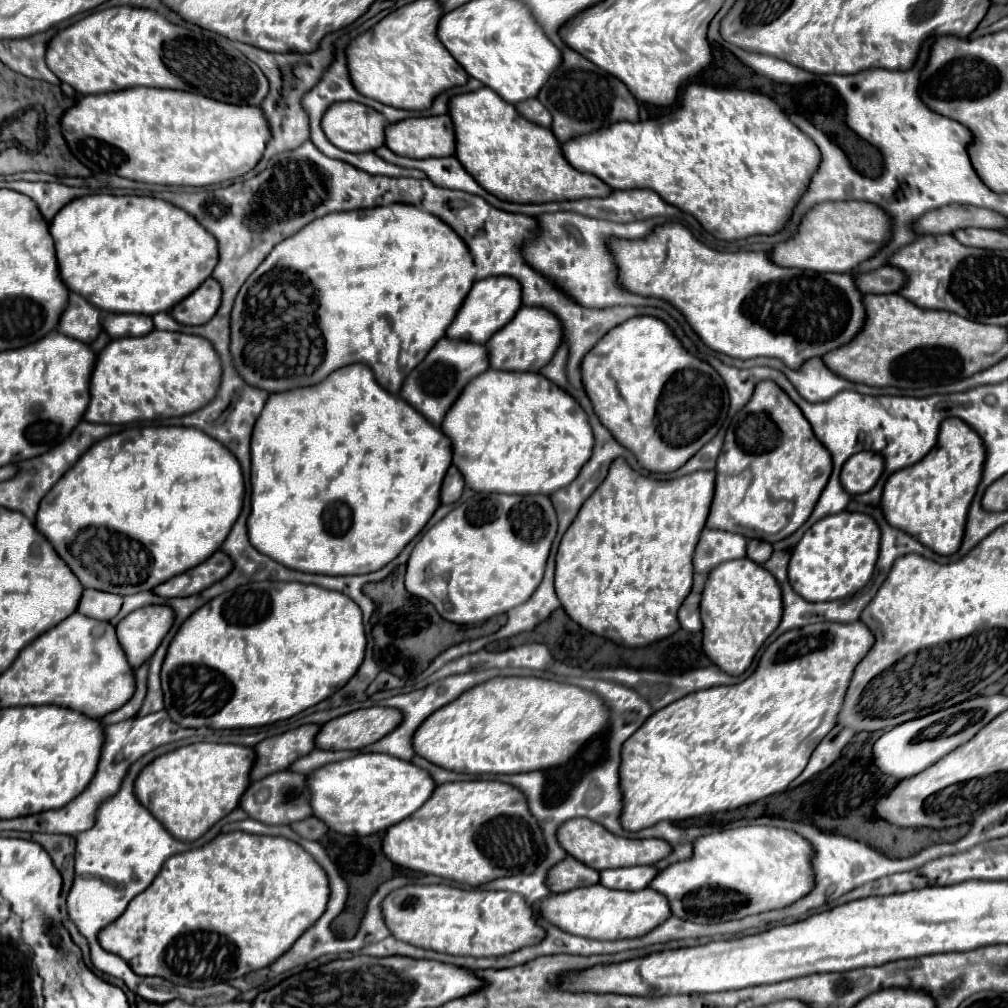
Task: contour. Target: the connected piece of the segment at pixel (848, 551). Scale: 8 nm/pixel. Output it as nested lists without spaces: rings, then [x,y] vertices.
[[[840,512],[818,520],[796,544],[788,564],[788,578],[804,600],[840,600],[860,590],[872,576],[880,548],[880,530],[872,516],[862,512]]]

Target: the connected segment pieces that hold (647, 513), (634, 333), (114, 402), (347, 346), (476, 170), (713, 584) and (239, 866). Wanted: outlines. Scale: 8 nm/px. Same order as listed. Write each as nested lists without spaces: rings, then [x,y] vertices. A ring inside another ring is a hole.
[[[614,460],[608,476],[604,478],[604,482],[594,490],[594,494],[582,504],[578,516],[574,518],[574,522],[570,524],[570,528],[564,532],[560,546],[558,546],[558,554],[556,554],[556,594],[558,600],[562,604],[562,608],[566,610],[566,614],[580,624],[582,628],[586,628],[588,632],[596,632],[598,636],[604,636],[612,642],[620,642],[624,646],[646,646],[650,642],[656,642],[660,638],[666,638],[670,634],[674,634],[680,624],[676,618],[676,612],[680,608],[680,604],[684,602],[684,598],[690,594],[692,588],[692,554],[694,554],[694,546],[698,542],[698,536],[706,524],[708,518],[708,510],[710,510],[710,502],[714,496],[714,472],[692,472],[686,476],[680,476],[676,480],[650,480],[644,478],[640,474],[636,474],[632,468],[626,466],[624,460]]]
[[[634,316],[610,330],[610,334],[582,358],[582,382],[600,422],[648,472],[666,474],[680,468],[716,436],[728,412],[728,392],[718,372],[710,364],[688,354],[670,328],[652,316]]]
[[[152,330],[138,338],[118,338],[112,340],[96,360],[90,376],[90,402],[82,416],[86,422],[94,424],[128,424],[136,420],[156,420],[190,414],[214,398],[220,384],[220,360],[212,344],[202,336]]]
[[[390,204],[390,206],[378,206],[370,210],[350,210],[350,212],[338,212],[338,214],[326,214],[310,224],[306,224],[302,230],[292,234],[290,238],[282,240],[274,250],[268,254],[268,258],[248,276],[248,280],[242,284],[242,288],[236,294],[234,308],[230,314],[230,354],[236,372],[242,376],[242,380],[254,388],[266,390],[266,392],[286,392],[302,386],[314,386],[322,382],[330,372],[348,366],[348,364],[368,364],[374,372],[376,382],[388,390],[390,394],[398,394],[404,378],[422,362],[422,358],[428,354],[428,350],[446,334],[446,328],[454,320],[460,304],[464,302],[470,286],[474,282],[474,262],[466,248],[466,244],[458,238],[458,234],[438,220],[436,216],[424,212],[422,208],[410,206],[410,204]],[[310,284],[316,288],[316,318],[318,318],[318,330],[324,338],[324,352],[310,352]]]
[[[480,88],[476,92],[452,96],[448,102],[450,118],[454,124],[456,134],[456,158],[466,166],[466,172],[484,188],[490,190],[496,198],[520,204],[540,204],[540,202],[558,202],[558,200],[578,200],[578,198],[592,198],[592,196],[606,196],[610,194],[610,186],[598,180],[592,174],[578,172],[572,168],[566,158],[562,156],[560,142],[554,138],[550,128],[542,128],[516,112],[516,108],[504,102],[494,90]]]
[[[740,558],[738,562],[722,562],[708,574],[706,586],[702,590],[700,618],[702,618],[702,648],[704,648],[704,654],[710,658],[712,664],[716,664],[726,674],[740,676],[750,666],[754,654],[764,644],[764,640],[780,624],[780,618],[782,618],[780,586],[770,572],[766,572],[760,564],[756,564],[748,558]]]
[[[228,832],[228,834],[218,834],[214,840],[210,840],[208,844],[182,852],[178,856],[170,856],[162,870],[158,872],[158,876],[154,878],[154,882],[140,892],[126,908],[126,912],[114,920],[112,924],[108,924],[106,928],[100,930],[98,934],[98,942],[104,950],[118,954],[120,958],[124,958],[130,968],[138,974],[138,976],[160,976],[166,978],[178,986],[192,986],[192,988],[206,988],[212,984],[220,984],[220,982],[228,982],[232,978],[240,978],[252,970],[260,970],[262,966],[272,964],[278,956],[282,956],[296,940],[298,936],[312,926],[312,922],[316,922],[328,902],[328,878],[326,872],[314,862],[314,858],[310,854],[306,854],[306,850],[302,850],[296,842],[282,838],[282,836],[254,836],[248,832]]]

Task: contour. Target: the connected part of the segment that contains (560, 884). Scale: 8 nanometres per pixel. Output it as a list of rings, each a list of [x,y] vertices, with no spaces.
[[[572,856],[554,864],[546,876],[546,886],[550,892],[564,892],[570,888],[590,886],[596,882],[598,882],[598,870],[584,866]]]

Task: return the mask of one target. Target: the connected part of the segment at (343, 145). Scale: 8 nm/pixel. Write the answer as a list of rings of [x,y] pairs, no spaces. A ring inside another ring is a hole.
[[[334,102],[326,116],[322,116],[322,130],[326,130],[326,136],[334,146],[346,152],[372,152],[384,146],[384,126],[386,120],[380,112],[358,102]]]

